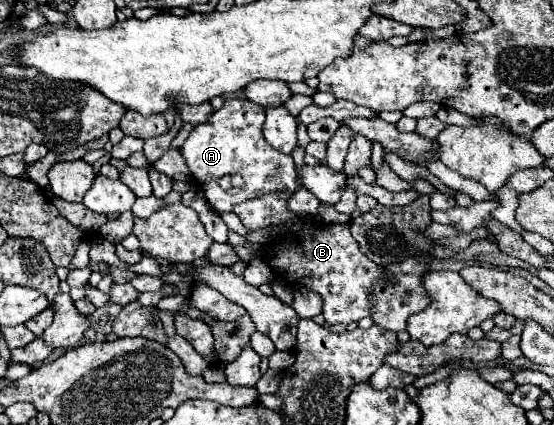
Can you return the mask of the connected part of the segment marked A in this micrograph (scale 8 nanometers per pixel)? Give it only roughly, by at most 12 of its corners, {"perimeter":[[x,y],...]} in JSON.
{"perimeter":[[228,99],[182,155],[218,213],[300,185],[262,137],[264,107]]}

